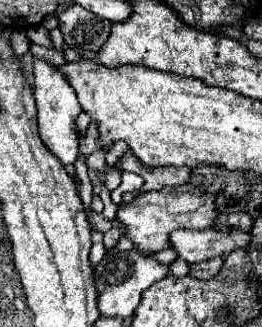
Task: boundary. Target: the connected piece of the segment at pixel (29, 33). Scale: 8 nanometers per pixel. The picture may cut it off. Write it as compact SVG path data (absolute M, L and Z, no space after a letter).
M40 24L40 26L30 26L30 28L26 28L24 30L24 34L26 34L26 38L32 42L32 44L38 44L38 46L52 46L52 42L50 42L50 38L48 38L48 30Z

